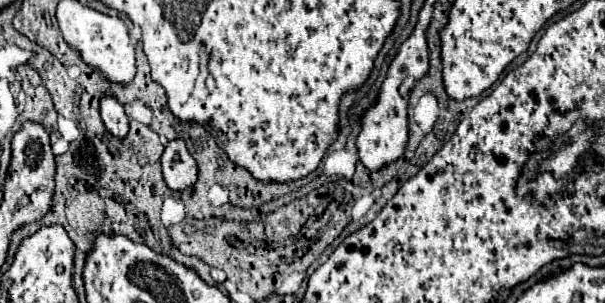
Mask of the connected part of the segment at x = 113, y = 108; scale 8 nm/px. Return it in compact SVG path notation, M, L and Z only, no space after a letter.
M104 95L100 99L100 111L102 111L102 121L106 125L106 129L114 135L114 137L126 137L128 133L128 117L124 113L124 105L118 103L116 97L112 95Z

